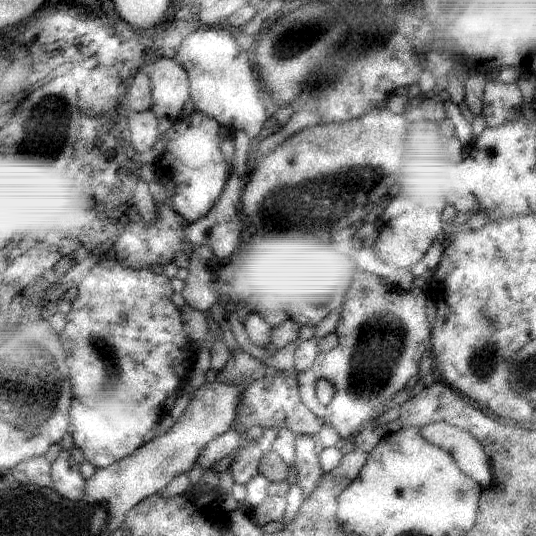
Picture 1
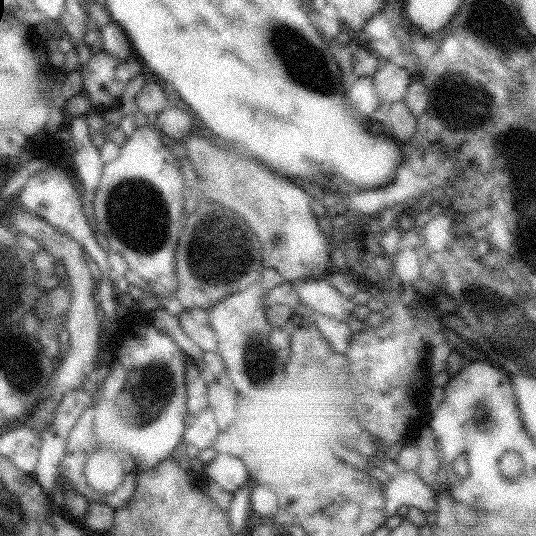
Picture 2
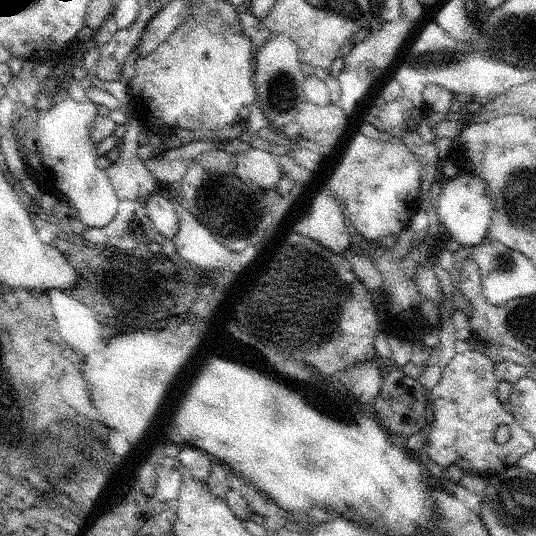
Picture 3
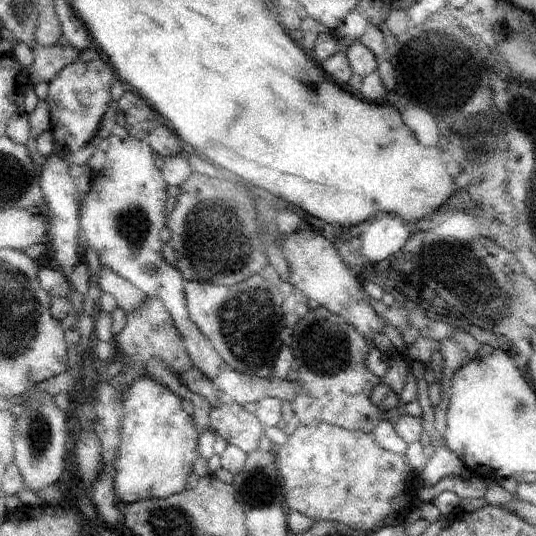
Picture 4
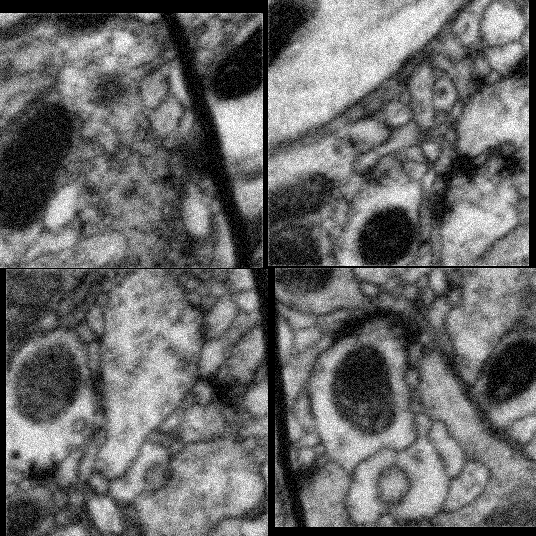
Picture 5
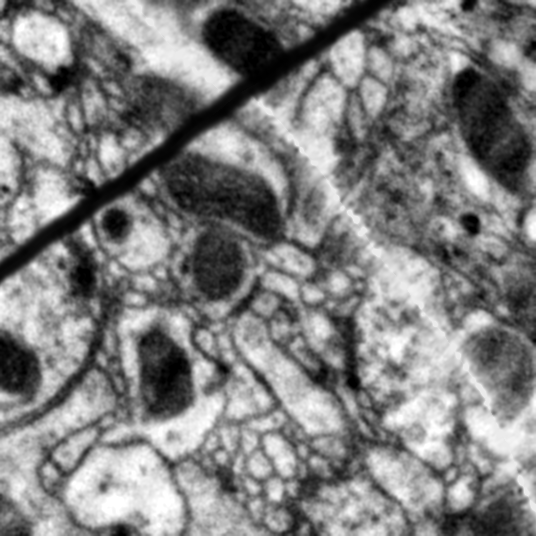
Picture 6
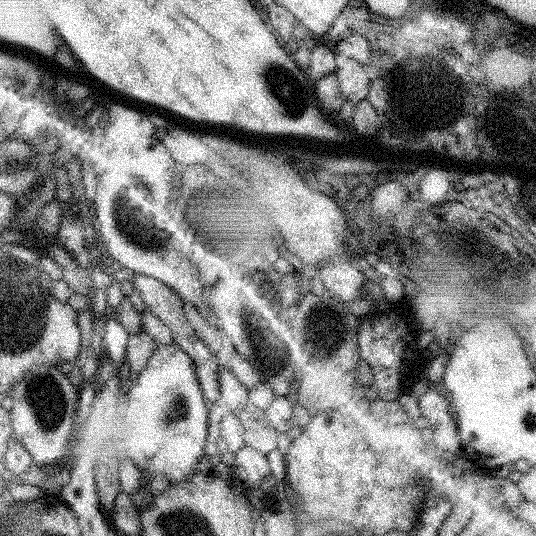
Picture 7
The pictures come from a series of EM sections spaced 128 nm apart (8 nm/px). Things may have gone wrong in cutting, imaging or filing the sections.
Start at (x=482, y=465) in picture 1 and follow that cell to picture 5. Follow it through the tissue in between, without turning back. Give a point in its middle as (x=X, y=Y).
(x=452, y=459)

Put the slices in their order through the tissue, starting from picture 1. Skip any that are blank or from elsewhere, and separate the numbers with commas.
1, 6, 5, 2, 7, 4, 3

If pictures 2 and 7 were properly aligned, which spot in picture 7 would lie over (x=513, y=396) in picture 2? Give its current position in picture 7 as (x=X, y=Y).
(x=525, y=342)

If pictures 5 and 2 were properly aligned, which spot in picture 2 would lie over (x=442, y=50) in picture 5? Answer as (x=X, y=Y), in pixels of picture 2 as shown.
(x=109, y=29)

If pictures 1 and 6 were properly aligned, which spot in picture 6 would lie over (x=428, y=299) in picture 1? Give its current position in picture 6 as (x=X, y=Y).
(x=101, y=290)

